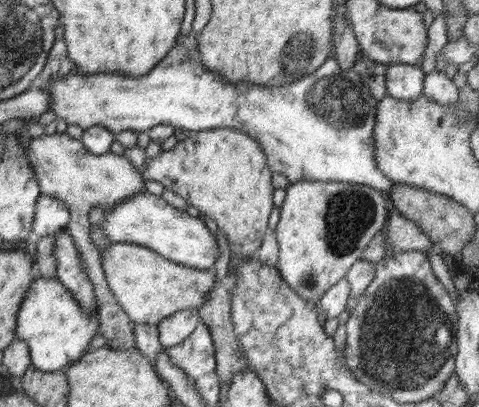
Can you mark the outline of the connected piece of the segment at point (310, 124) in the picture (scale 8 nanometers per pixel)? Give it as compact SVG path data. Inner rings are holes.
M176 42L175 46L168 51L166 57L158 62L147 74L133 78L128 75L120 75L118 72L86 74L82 71L75 70L70 75L64 76L62 79L53 79L48 85L42 87L49 93L52 110L58 118L64 119L67 125L82 127L85 130L87 127L104 126L112 133L120 133L121 131L148 131L151 127L160 124L168 124L174 126L177 130L183 131L204 131L216 128L228 128L239 131L240 133L249 135L252 139L258 142L261 150L264 152L266 163L268 167L274 172L282 173L290 182L299 181L320 181L320 182L346 182L355 183L356 185L366 185L372 189L380 190L385 196L390 195L390 189L393 188L394 183L388 179L381 169L378 169L375 160L375 141L373 136L373 129L376 125L376 104L378 100L371 95L371 91L366 84L362 83L360 76L353 70L343 70L338 62L331 55L326 58L326 61L312 74L306 77L287 83L281 86L261 86L254 85L250 82L228 83L225 82L221 75L210 71L201 62L191 60L187 49L180 43Z

